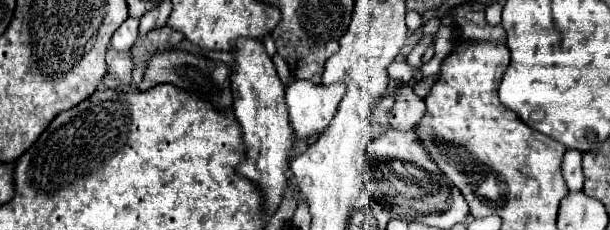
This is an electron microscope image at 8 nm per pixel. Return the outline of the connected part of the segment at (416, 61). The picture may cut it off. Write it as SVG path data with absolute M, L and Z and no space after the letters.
M423 37L423 39L417 43L417 47L415 47L415 49L409 53L409 57L407 57L407 63L409 63L411 67L417 67L415 81L421 81L421 77L423 77L423 73L421 73L421 67L423 67L421 55L425 53L425 49L427 49L431 43L433 43L433 37Z

